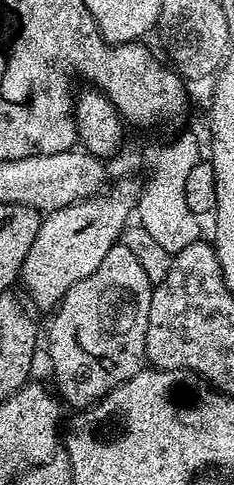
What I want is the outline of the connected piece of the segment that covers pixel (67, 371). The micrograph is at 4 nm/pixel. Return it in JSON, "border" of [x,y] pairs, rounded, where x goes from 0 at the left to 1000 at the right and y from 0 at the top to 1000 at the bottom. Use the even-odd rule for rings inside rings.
{"border":[[[509,501],[462,518],[462,526],[444,526],[444,542],[427,542],[376,575],[342,575],[342,584],[265,610],[265,621],[226,639],[231,656],[214,662],[214,689],[201,695],[192,689],[188,713],[222,736],[226,792],[248,792],[244,808],[278,833],[286,827],[303,835],[303,845],[346,847],[410,833],[432,819],[457,819],[496,798],[564,781],[564,773],[628,759],[624,693],[654,598],[658,588],[615,551],[598,551],[581,526]]]}

